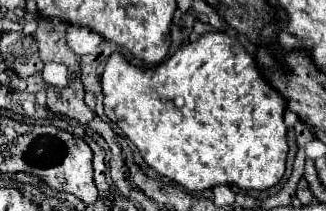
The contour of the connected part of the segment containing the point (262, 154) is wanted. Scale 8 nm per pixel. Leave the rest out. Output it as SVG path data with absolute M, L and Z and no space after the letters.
M206 33L194 43L182 45L168 61L156 67L134 67L120 53L106 59L102 75L104 113L138 147L144 161L158 173L192 193L216 185L266 191L280 183L286 171L288 139L284 125L284 97L260 75L254 59L238 39L224 33Z

